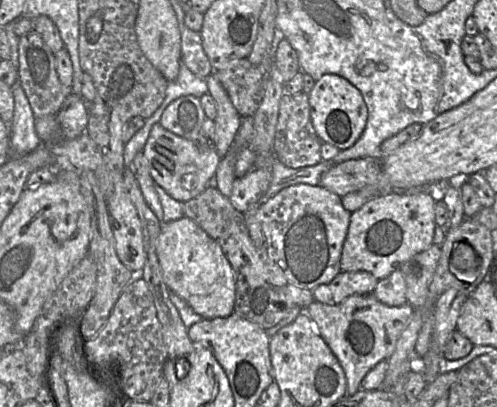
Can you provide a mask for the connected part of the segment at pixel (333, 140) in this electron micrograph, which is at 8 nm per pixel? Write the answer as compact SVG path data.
M328 73L315 81L308 96L311 121L321 141L340 150L354 145L363 133L368 118L368 109L360 90L344 77Z

